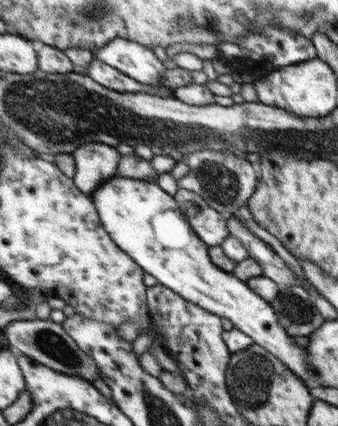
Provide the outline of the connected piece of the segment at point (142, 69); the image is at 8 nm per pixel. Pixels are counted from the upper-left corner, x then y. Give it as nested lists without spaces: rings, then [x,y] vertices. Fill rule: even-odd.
[[[113,38],[108,45],[94,52],[95,57],[130,78],[154,89],[168,89],[162,82],[162,73],[168,69],[155,56],[151,48],[125,38]]]

